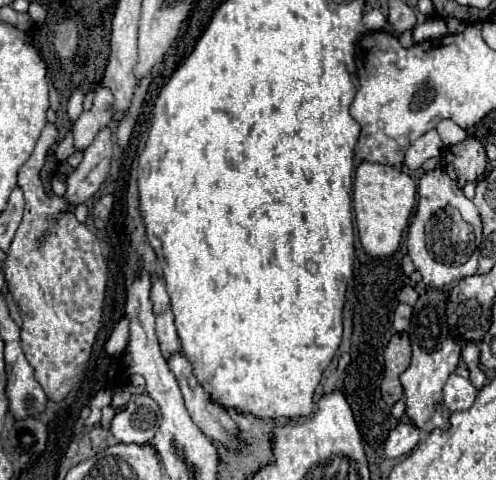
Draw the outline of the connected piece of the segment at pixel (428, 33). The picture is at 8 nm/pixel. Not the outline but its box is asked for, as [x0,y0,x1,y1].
[413,20,449,42]

